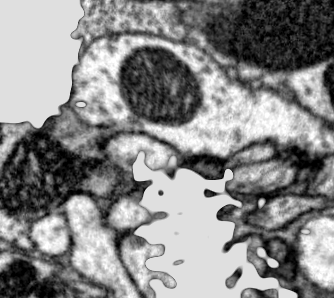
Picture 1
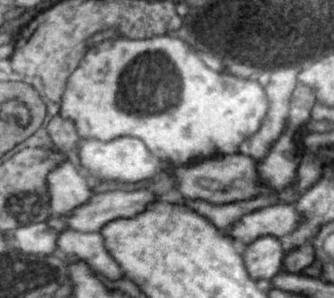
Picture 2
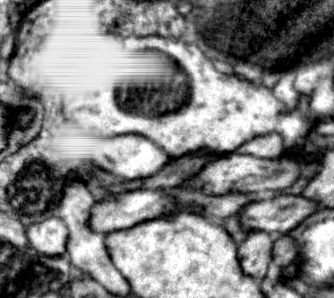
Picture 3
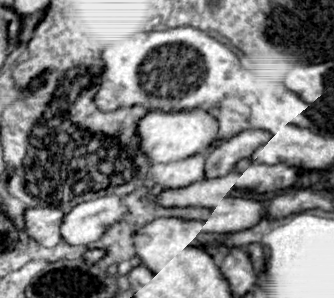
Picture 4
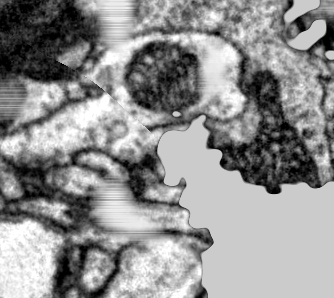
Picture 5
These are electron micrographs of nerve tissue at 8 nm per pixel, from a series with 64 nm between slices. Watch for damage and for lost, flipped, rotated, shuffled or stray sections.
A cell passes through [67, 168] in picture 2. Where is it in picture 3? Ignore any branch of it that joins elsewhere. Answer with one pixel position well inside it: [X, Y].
[85, 250]

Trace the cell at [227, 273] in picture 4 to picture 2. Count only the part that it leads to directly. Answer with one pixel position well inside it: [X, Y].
[263, 258]

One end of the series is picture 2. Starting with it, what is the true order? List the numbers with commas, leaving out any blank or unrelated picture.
2, 3, 1, 5, 4

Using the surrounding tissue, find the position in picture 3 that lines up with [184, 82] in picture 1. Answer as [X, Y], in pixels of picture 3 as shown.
[181, 78]

